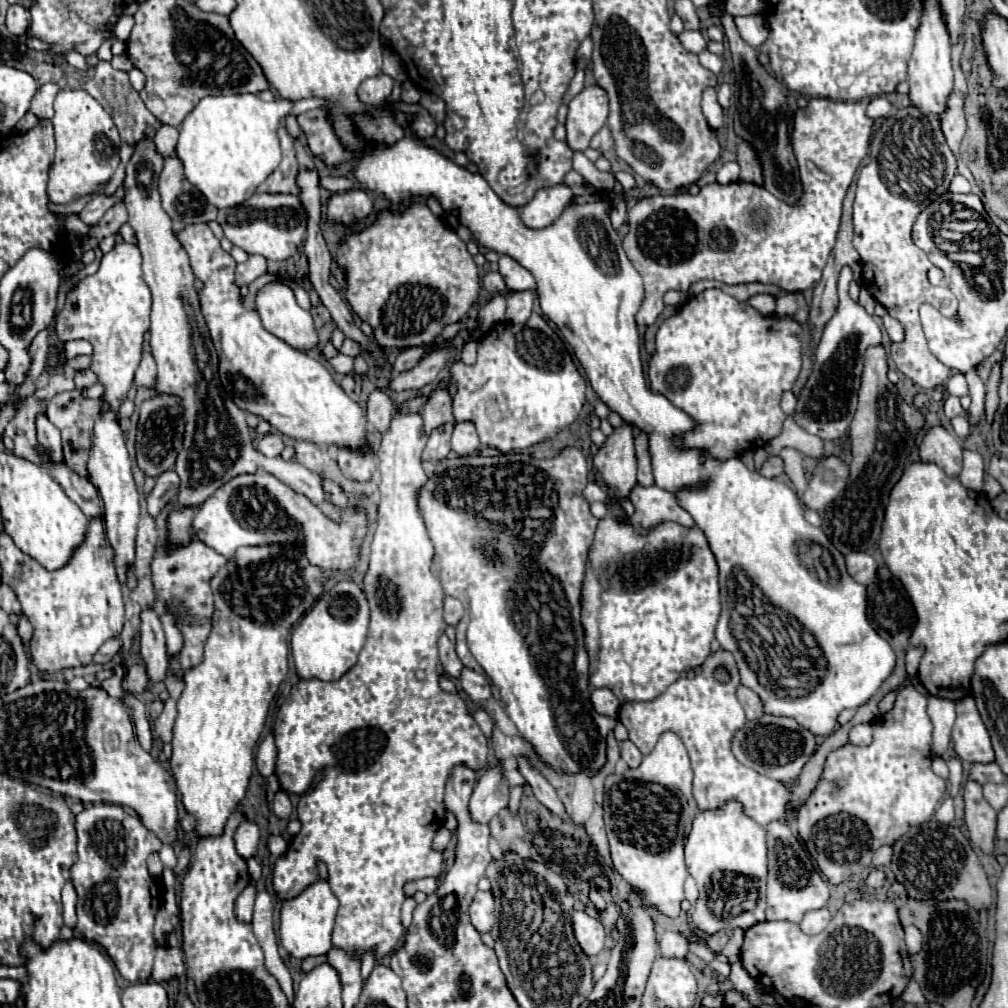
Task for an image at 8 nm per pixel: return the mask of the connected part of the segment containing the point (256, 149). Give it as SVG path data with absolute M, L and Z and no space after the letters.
M257 95L204 97L182 121L176 157L184 165L184 177L218 209L240 205L278 167L278 123L290 113L294 101L266 103Z

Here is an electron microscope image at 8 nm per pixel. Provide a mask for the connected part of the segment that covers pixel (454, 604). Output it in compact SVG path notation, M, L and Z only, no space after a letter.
M446 597L444 599L444 621L448 625L456 625L460 621L462 613L464 613L464 607L456 597Z

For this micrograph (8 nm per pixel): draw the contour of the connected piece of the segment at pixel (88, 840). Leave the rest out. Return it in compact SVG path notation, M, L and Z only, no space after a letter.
M94 803L76 815L78 861L72 867L72 883L78 893L76 929L102 945L120 975L132 983L152 977L158 941L154 937L154 915L158 911L160 891L148 873L148 855L160 851L162 841L148 831L140 817L120 805Z

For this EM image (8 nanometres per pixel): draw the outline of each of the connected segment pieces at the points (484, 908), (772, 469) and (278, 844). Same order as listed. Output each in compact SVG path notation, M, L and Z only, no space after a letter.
M478 891L472 905L470 905L470 919L478 933L488 933L496 923L494 915L494 895Z
M780 455L768 457L768 461L762 465L760 473L764 477L782 477L784 475L784 461L782 461L782 457Z
M270 837L270 841L268 841L268 849L274 857L282 857L286 853L286 847L288 847L288 843L284 837Z

